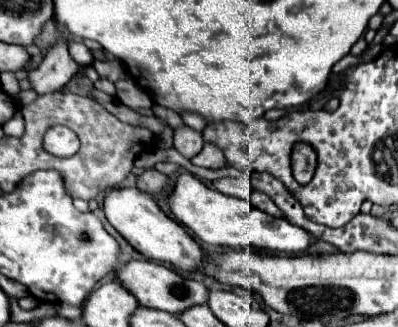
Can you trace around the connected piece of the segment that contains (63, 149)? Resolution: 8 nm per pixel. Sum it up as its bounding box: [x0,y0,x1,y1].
[43,126,79,158]

